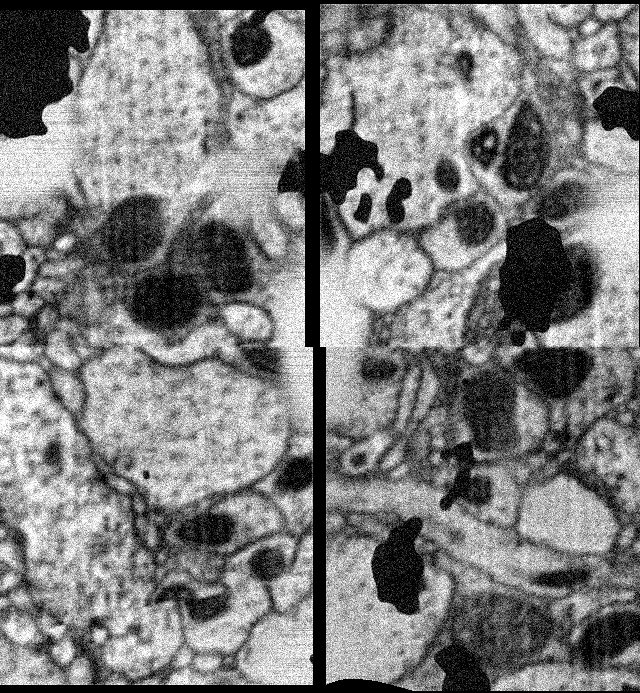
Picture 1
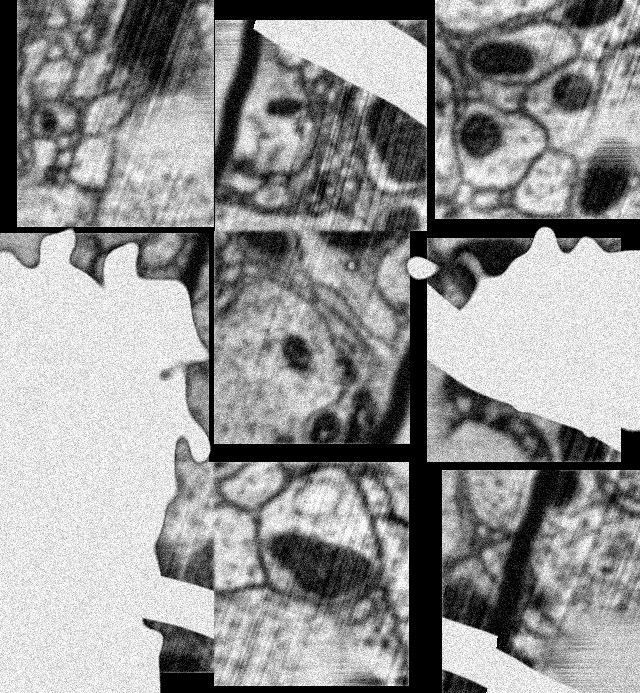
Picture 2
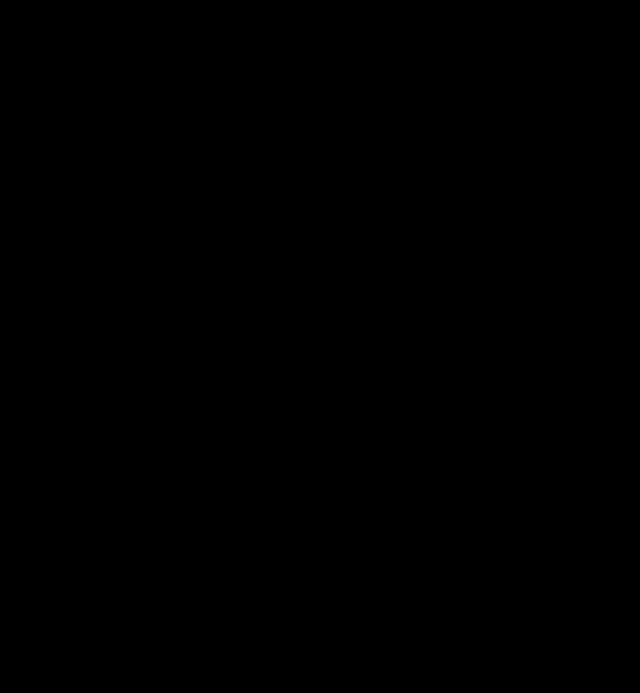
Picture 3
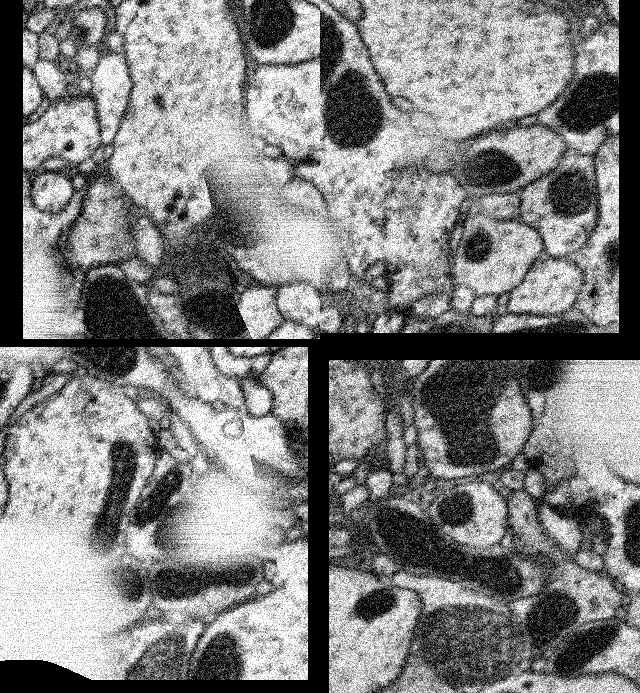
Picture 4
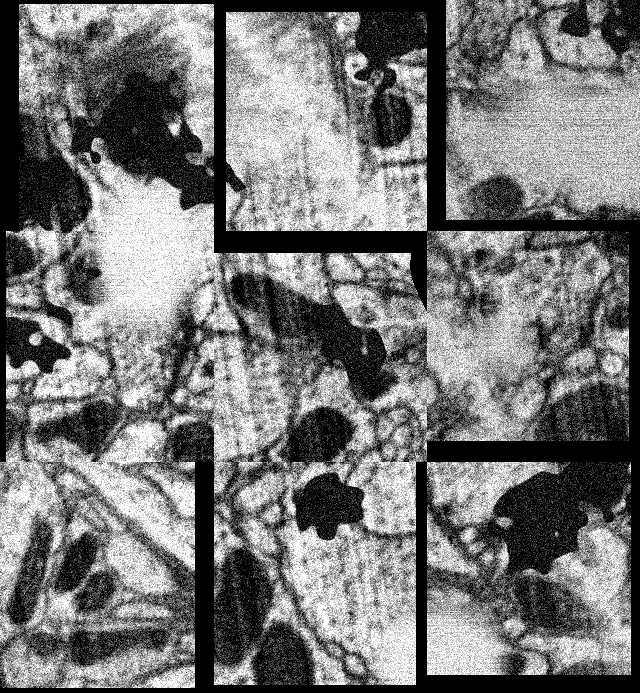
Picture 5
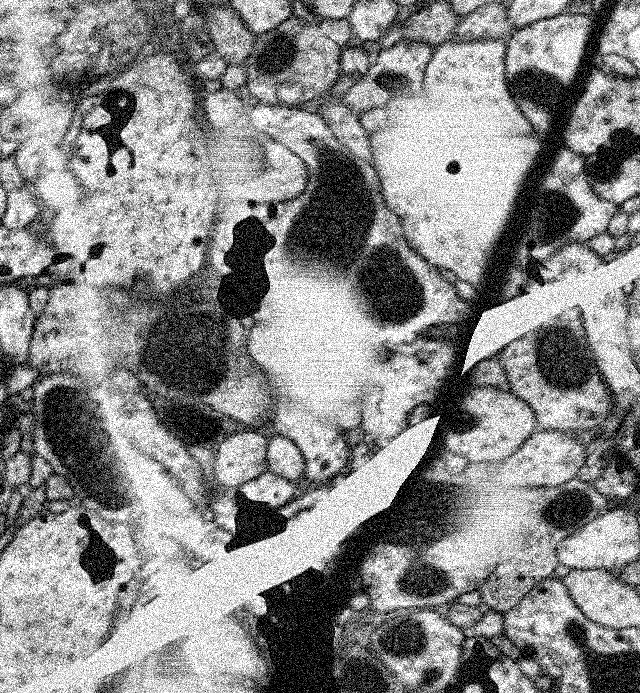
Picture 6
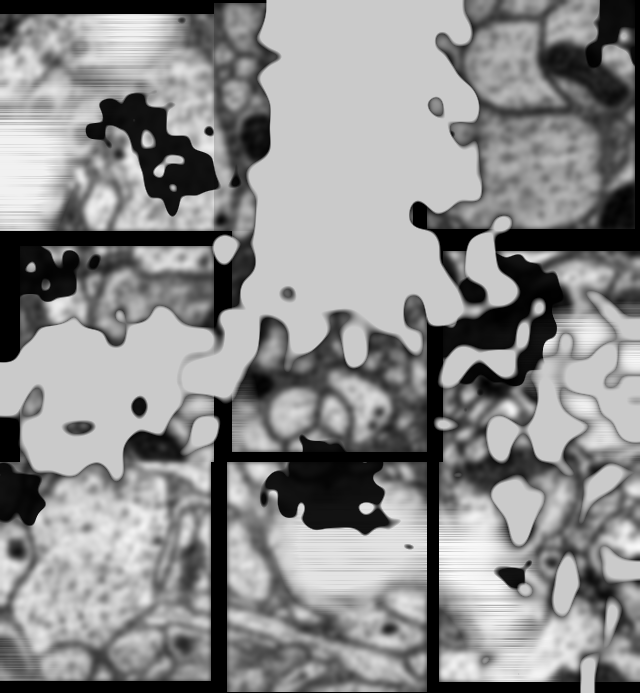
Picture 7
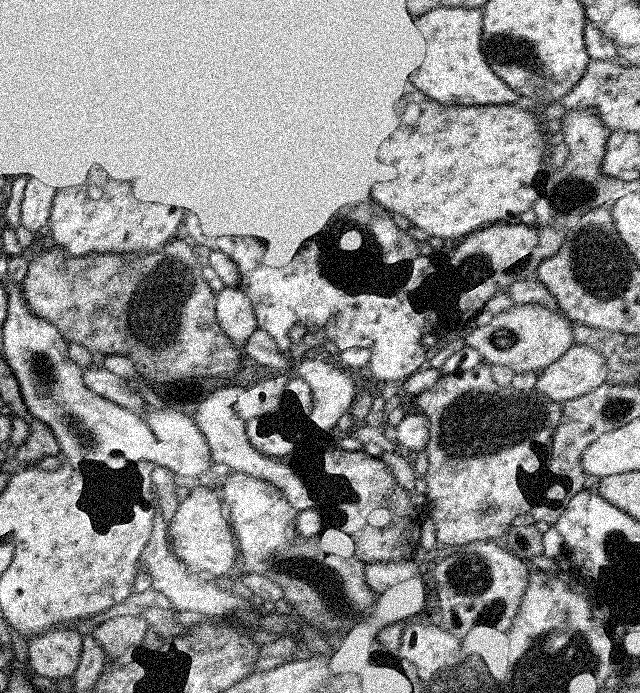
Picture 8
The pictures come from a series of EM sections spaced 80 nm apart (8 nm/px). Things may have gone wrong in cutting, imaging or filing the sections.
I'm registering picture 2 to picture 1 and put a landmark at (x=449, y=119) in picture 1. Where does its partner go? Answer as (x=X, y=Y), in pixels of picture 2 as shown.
(x=285, y=402)

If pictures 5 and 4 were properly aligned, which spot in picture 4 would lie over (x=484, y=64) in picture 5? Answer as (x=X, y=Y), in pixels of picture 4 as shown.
(x=548, y=477)

